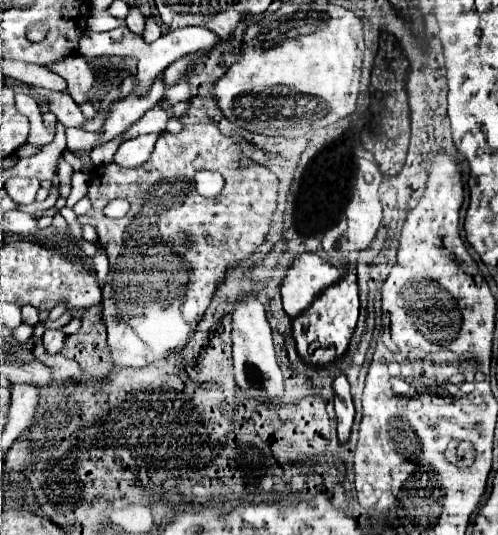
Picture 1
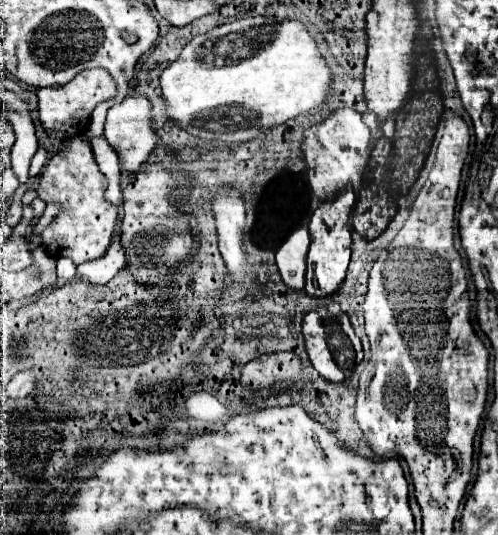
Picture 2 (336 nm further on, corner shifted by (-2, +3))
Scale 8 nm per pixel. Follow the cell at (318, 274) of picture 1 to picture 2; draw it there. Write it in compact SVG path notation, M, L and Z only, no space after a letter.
M298 227L276 251L276 265L286 287L300 291L304 289L306 277L306 255L310 247L310 231L306 227Z

